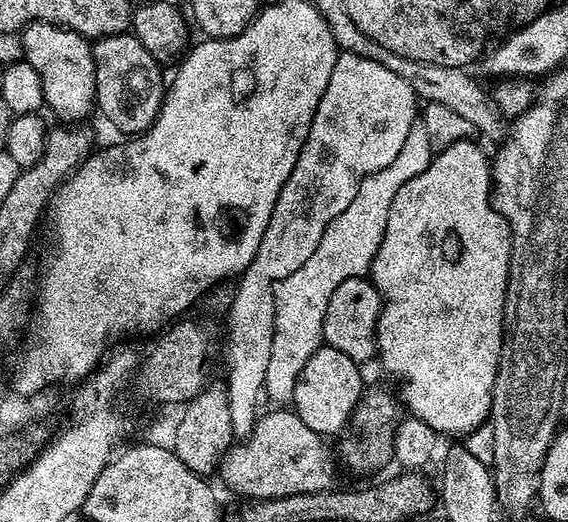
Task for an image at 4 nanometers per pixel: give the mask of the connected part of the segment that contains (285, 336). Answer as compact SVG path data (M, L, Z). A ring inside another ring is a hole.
M424 121L414 122L399 156L395 156L387 168L363 179L359 192L355 192L355 200L351 200L347 209L327 224L323 240L319 240L319 248L311 252L311 260L307 260L303 268L291 272L291 276L280 278L275 283L275 340L271 340L271 361L267 364L265 377L265 394L277 401L274 403L285 404L292 399L303 364L307 364L310 356L323 344L323 316L327 316L331 294L339 288L339 284L343 284L343 280L363 278L372 271L387 228L387 216L391 216L391 200L395 200L395 192L399 192L407 180L419 176L434 153Z

